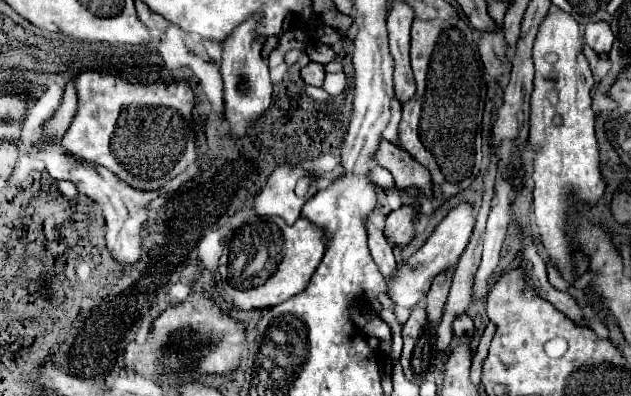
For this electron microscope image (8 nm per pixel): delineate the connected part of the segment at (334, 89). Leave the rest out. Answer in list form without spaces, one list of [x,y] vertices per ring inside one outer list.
[[[327,72],[325,82],[323,82],[321,88],[323,88],[327,94],[331,94],[331,96],[341,94],[343,88],[345,88],[345,74],[343,74],[343,72],[339,72],[339,74],[329,74],[329,72]]]

